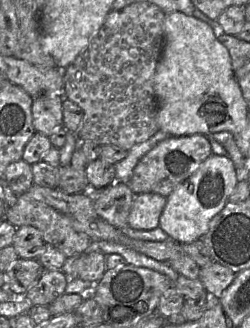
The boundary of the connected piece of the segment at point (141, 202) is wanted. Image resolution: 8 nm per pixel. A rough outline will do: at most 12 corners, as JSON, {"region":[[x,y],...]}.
{"region":[[135,195],[127,225],[137,230],[159,226],[167,197]]}

